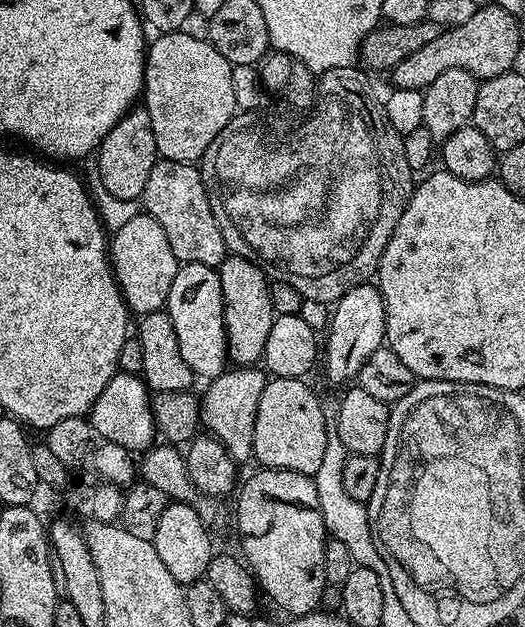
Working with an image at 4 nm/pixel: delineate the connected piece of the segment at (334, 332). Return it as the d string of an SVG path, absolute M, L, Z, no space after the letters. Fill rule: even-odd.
M365 282L348 292L339 302L333 303L334 315L330 318L330 335L324 338L326 378L334 386L345 387L346 381L357 379L361 368L386 341L386 313L384 300L377 285Z

